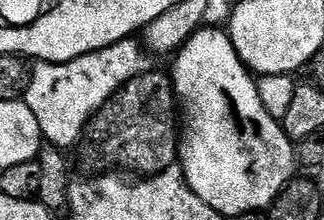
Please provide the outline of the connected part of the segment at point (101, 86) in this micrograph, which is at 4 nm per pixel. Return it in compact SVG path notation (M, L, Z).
M134 39L117 41L100 51L59 65L38 63L33 66L24 100L32 115L36 115L36 123L40 123L45 144L61 151L69 151L73 145L75 148L94 114L104 108L132 78L151 68L147 50L136 42Z

